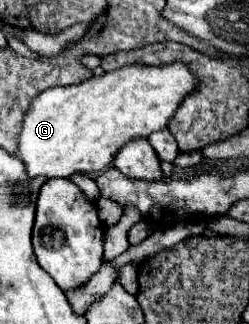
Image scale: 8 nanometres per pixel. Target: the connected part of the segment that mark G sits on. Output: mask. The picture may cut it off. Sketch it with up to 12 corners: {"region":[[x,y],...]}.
{"region":[[184,62],[130,64],[36,96],[32,178],[110,168],[198,88]]}

